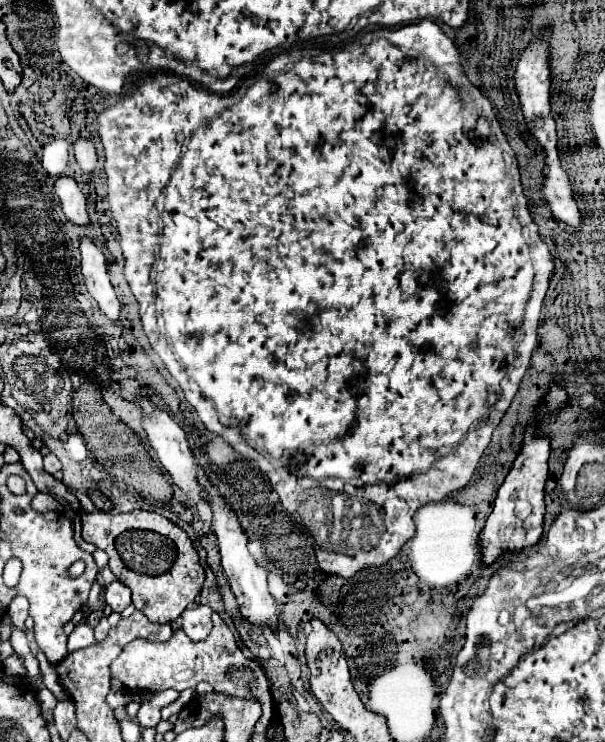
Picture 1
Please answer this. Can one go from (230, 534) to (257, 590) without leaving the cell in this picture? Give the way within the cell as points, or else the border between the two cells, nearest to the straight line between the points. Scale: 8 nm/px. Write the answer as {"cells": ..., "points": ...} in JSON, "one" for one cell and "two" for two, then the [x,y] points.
{"cells":"one","points":[[245,565]]}

